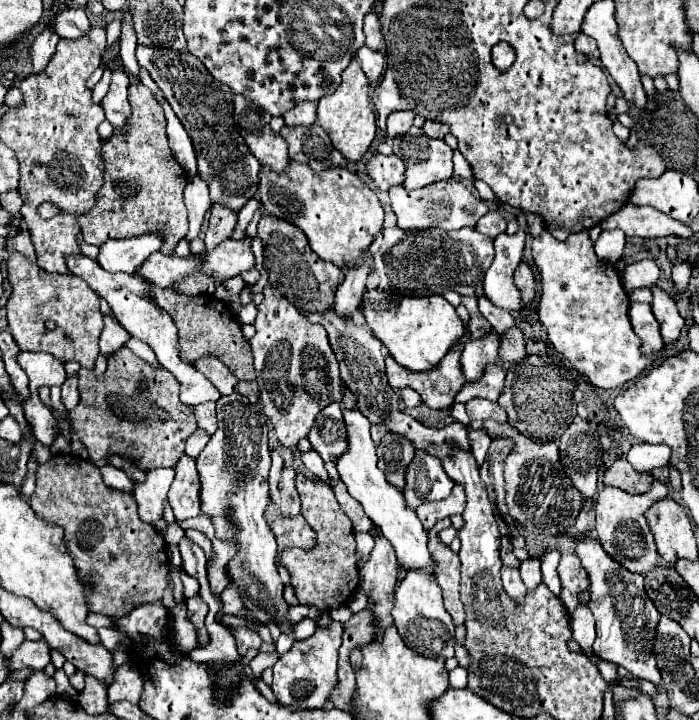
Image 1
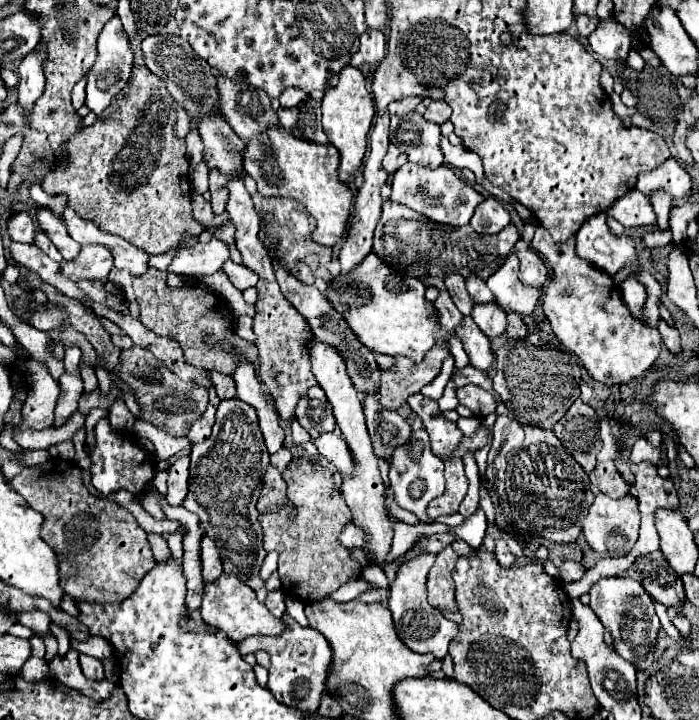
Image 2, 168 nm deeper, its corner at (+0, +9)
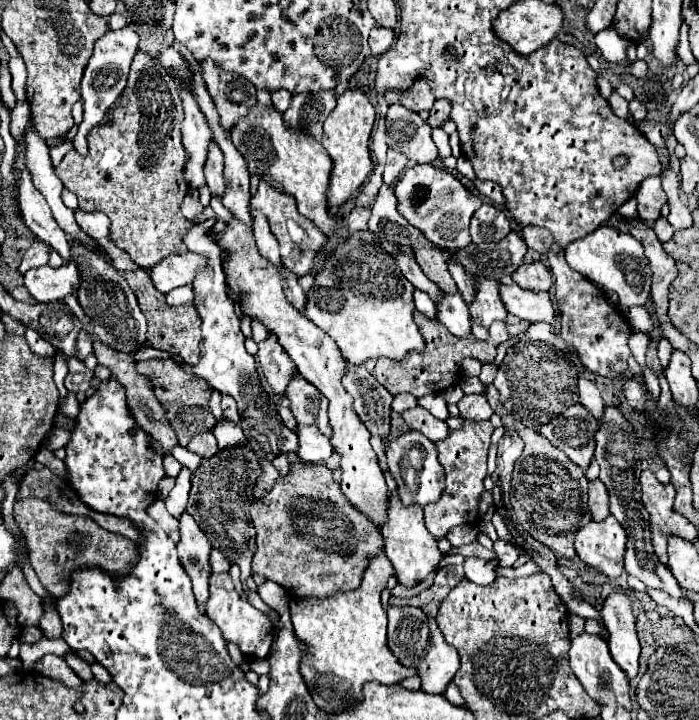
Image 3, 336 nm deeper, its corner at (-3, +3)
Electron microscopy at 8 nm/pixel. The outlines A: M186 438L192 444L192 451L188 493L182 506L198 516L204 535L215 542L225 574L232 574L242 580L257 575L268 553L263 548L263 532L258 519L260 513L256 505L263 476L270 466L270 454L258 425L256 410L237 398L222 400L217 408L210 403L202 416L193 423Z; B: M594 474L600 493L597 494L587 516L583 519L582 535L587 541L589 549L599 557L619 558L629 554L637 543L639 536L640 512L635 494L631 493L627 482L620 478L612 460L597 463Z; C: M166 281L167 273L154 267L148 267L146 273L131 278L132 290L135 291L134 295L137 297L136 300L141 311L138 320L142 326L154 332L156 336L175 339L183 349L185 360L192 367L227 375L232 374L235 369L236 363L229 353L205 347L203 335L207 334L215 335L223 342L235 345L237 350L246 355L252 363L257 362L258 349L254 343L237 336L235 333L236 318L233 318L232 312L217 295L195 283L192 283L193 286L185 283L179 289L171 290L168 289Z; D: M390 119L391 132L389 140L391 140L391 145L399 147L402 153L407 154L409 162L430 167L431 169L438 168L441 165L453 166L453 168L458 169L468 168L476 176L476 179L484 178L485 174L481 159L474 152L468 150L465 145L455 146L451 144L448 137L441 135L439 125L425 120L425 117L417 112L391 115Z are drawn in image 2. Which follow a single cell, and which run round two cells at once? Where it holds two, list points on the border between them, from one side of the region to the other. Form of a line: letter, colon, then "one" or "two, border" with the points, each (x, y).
A: two, border (216, 408), (210, 435), (201, 442), (192, 445)
B: two, border (600, 493), (602, 492), (613, 498), (623, 497), (631, 493)
C: one
D: two, border (442, 136), (439, 140), (439, 147), (443, 154), (444, 164)

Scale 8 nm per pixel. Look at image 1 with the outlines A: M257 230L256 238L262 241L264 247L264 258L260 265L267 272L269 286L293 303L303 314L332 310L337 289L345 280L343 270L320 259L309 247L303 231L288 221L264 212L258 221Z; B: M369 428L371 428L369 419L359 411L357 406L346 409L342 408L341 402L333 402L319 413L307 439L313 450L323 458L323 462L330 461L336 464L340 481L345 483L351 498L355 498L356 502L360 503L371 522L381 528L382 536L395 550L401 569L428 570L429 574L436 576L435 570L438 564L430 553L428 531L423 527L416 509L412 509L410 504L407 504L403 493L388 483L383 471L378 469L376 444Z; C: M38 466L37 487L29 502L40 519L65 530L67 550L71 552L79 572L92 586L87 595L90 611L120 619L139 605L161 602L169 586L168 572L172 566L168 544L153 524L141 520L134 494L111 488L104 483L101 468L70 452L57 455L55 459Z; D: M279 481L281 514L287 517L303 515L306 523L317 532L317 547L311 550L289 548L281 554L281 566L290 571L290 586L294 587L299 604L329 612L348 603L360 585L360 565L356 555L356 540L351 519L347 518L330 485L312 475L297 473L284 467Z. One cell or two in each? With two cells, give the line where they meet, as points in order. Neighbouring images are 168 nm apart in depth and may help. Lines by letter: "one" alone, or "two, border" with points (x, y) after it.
A: one
B: two, border (342, 408), (341, 414), (346, 429), (347, 448), (336, 464)
C: one
D: two, border (297, 473), (295, 486), (300, 499), (301, 513)

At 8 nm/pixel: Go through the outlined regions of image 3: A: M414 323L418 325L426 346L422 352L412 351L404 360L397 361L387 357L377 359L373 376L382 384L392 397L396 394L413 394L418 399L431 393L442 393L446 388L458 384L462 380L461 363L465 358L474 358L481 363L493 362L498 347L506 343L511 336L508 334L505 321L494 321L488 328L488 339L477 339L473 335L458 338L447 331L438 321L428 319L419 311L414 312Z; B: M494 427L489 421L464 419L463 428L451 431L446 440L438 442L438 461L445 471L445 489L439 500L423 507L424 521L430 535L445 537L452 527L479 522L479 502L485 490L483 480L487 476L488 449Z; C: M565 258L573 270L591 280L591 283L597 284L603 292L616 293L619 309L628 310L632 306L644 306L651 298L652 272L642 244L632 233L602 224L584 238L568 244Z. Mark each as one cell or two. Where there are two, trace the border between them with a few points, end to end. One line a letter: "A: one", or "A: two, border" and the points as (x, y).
A: one
B: one
C: one

